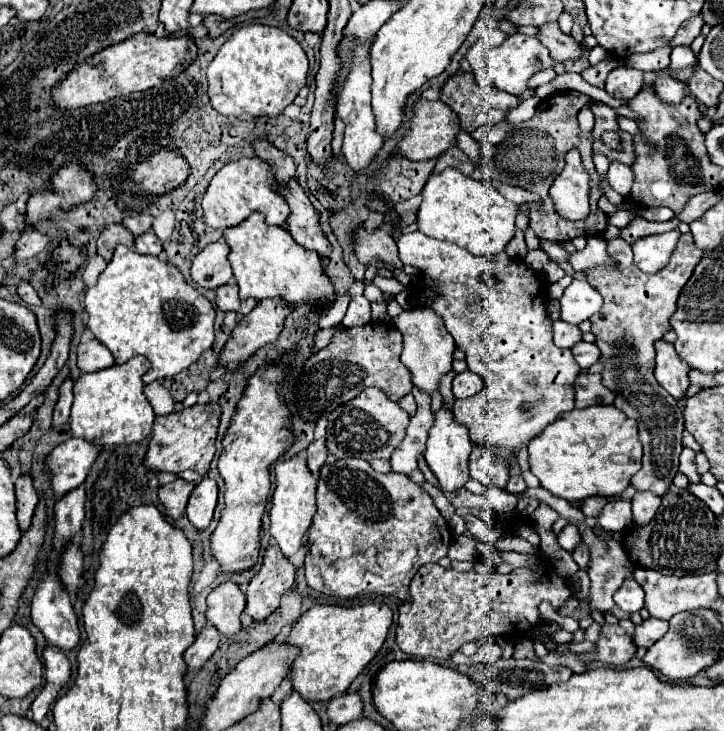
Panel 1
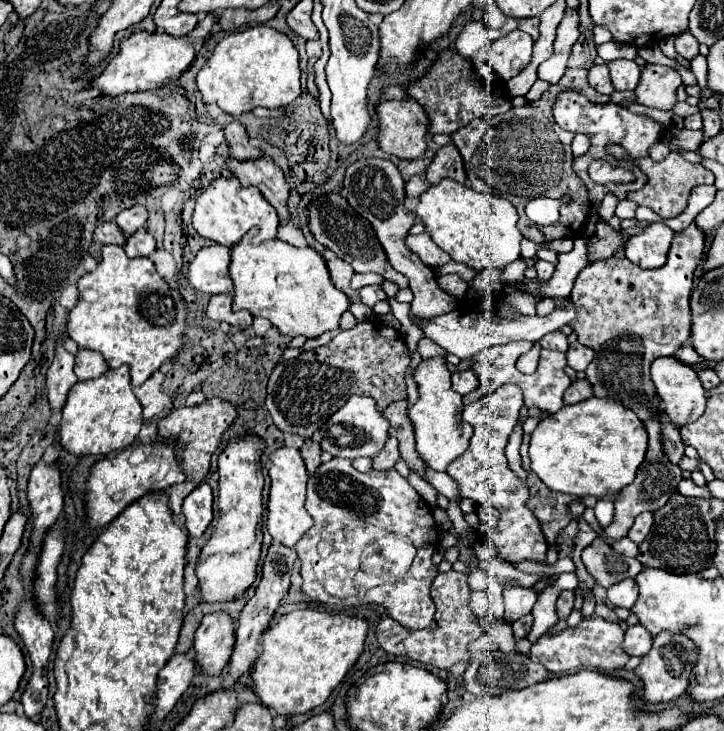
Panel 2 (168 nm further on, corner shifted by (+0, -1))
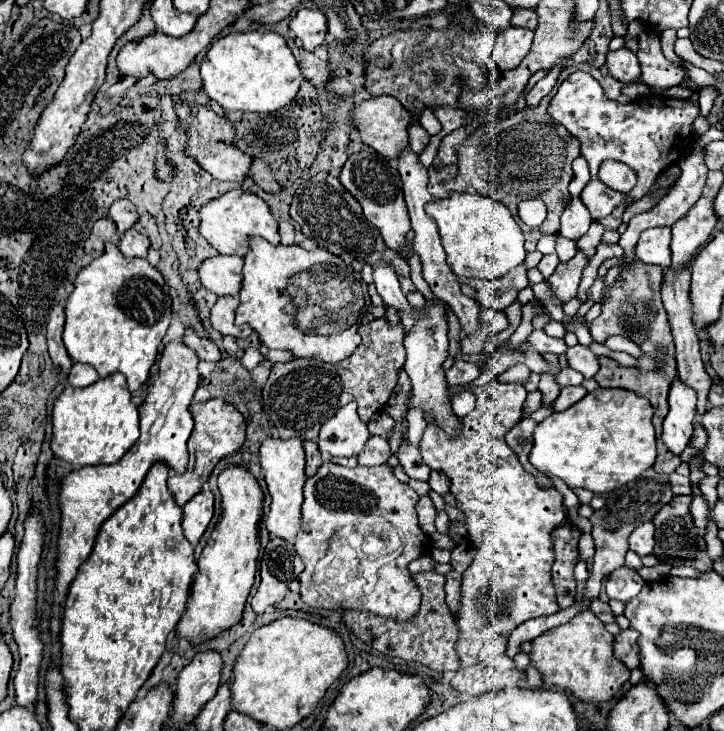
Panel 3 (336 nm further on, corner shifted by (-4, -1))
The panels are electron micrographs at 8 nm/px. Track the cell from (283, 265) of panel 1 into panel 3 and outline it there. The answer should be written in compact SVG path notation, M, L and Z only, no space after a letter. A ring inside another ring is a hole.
M251 236L249 252L245 254L243 284L241 284L239 300L233 296L221 296L215 302L215 306L211 308L213 328L219 330L221 334L225 334L225 336L229 334L233 338L247 338L255 330L255 332L259 332L259 338L265 346L279 348L279 350L291 350L295 354L295 358L317 358L317 360L325 360L325 362L333 362L333 364L345 360L349 354L353 354L353 350L361 342L361 336L357 334L360 321L345 332L331 334L331 336L317 336L311 332L303 332L297 326L297 318L283 310L285 304L293 302L293 298L289 294L285 294L289 278L303 270L309 270L315 264L325 266L325 268L337 268L337 276L343 280L353 276L341 258L333 256L331 252L327 252L323 248L309 252L309 250L303 250L301 246L283 246L283 244L273 246L273 244L265 242L263 238ZM237 304L239 304L239 308L237 308ZM235 308L237 308L237 316L235 316ZM237 324L243 324L243 326L237 326Z

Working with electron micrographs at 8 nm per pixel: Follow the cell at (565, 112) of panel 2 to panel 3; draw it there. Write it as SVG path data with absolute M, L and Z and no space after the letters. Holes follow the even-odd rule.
M575 72L563 80L557 94L551 98L547 112L581 142L581 156L587 160L591 170L591 180L581 192L581 202L597 222L609 216L625 200L625 196L631 196L633 200L643 198L655 184L657 176L681 158L681 152L693 138L691 124L697 118L699 108L691 100L675 100L669 96L647 96L629 104L611 102L605 98L603 88L591 74ZM607 158L625 162L637 172L637 186L629 194L615 192L599 182L597 170Z

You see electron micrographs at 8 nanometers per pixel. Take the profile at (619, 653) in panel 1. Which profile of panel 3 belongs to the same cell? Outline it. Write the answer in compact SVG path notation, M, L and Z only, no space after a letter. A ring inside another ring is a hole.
M583 610L571 622L535 638L529 656L545 684L569 690L583 702L605 702L629 680L629 668L615 658L613 644L615 636L605 630L605 624L591 610Z

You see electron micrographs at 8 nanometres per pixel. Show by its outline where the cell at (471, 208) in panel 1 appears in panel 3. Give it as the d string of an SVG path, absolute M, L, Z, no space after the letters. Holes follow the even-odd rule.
M449 192L447 198L431 200L425 208L429 210L429 216L437 220L441 244L447 252L447 264L457 276L497 280L519 266L527 256L523 232L511 210L489 196Z

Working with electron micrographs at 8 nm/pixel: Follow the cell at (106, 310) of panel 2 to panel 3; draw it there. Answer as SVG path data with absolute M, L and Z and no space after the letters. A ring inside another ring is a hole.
M107 242L103 256L95 258L89 266L85 266L77 274L75 288L67 298L65 314L67 320L65 320L63 342L69 356L75 362L87 362L95 366L101 378L115 372L125 374L131 392L135 392L149 380L149 370L157 360L159 344L171 324L171 308L169 308L169 296L163 294L161 272L155 266L151 266L145 258L125 258L115 244Z

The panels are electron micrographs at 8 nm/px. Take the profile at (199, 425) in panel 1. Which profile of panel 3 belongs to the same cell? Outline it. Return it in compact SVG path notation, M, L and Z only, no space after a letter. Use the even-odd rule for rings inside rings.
M211 398L201 404L191 404L191 416L195 420L195 430L189 438L189 452L191 452L191 462L185 474L181 476L171 476L169 478L169 490L175 496L175 502L183 506L187 500L191 500L197 492L201 492L203 484L207 482L209 474L213 472L215 464L221 460L221 456L231 452L237 452L245 440L245 420L243 416L235 410L233 404L221 400L221 398Z

